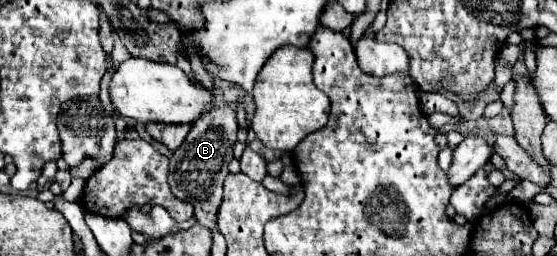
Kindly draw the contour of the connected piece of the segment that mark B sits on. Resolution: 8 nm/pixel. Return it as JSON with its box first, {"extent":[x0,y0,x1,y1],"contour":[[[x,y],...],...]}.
{"extent":[169,107,237,231],"contour":[[[221,107],[203,115],[185,137],[183,145],[169,159],[169,187],[177,199],[185,199],[195,207],[195,219],[203,227],[217,231],[217,211],[223,199],[223,181],[229,173],[227,165],[233,159],[233,145],[237,141],[235,109]]]}

